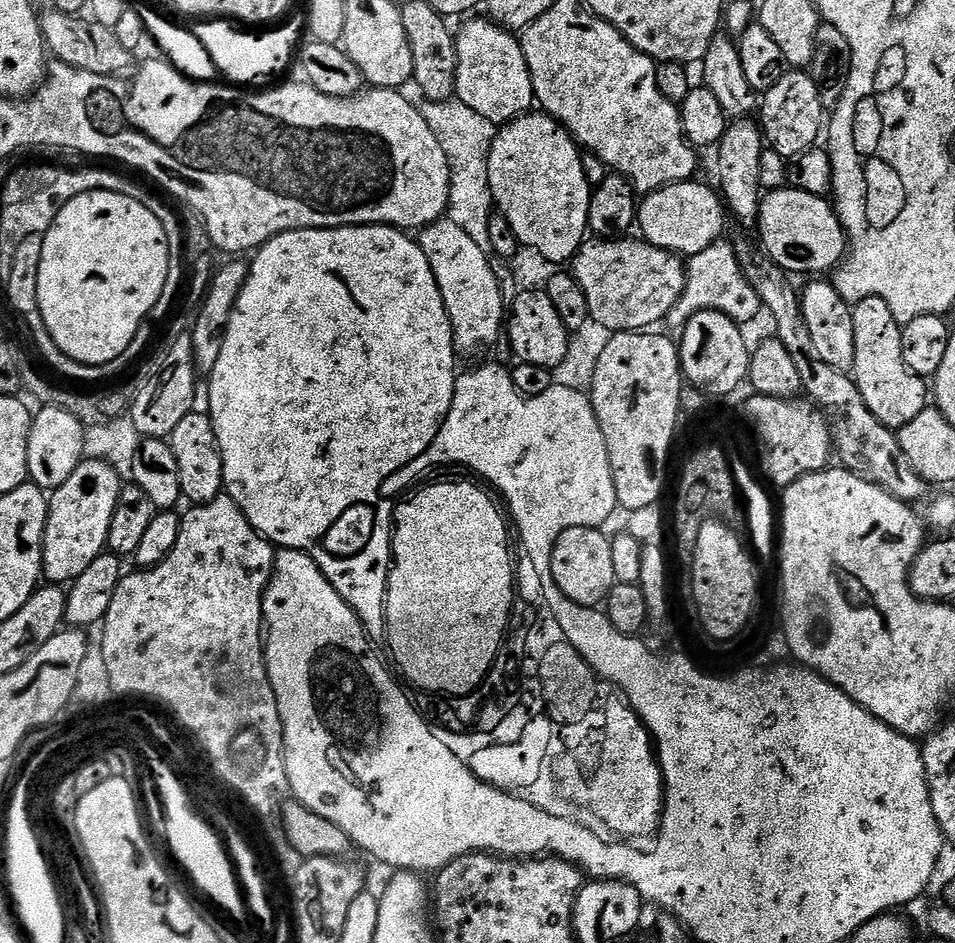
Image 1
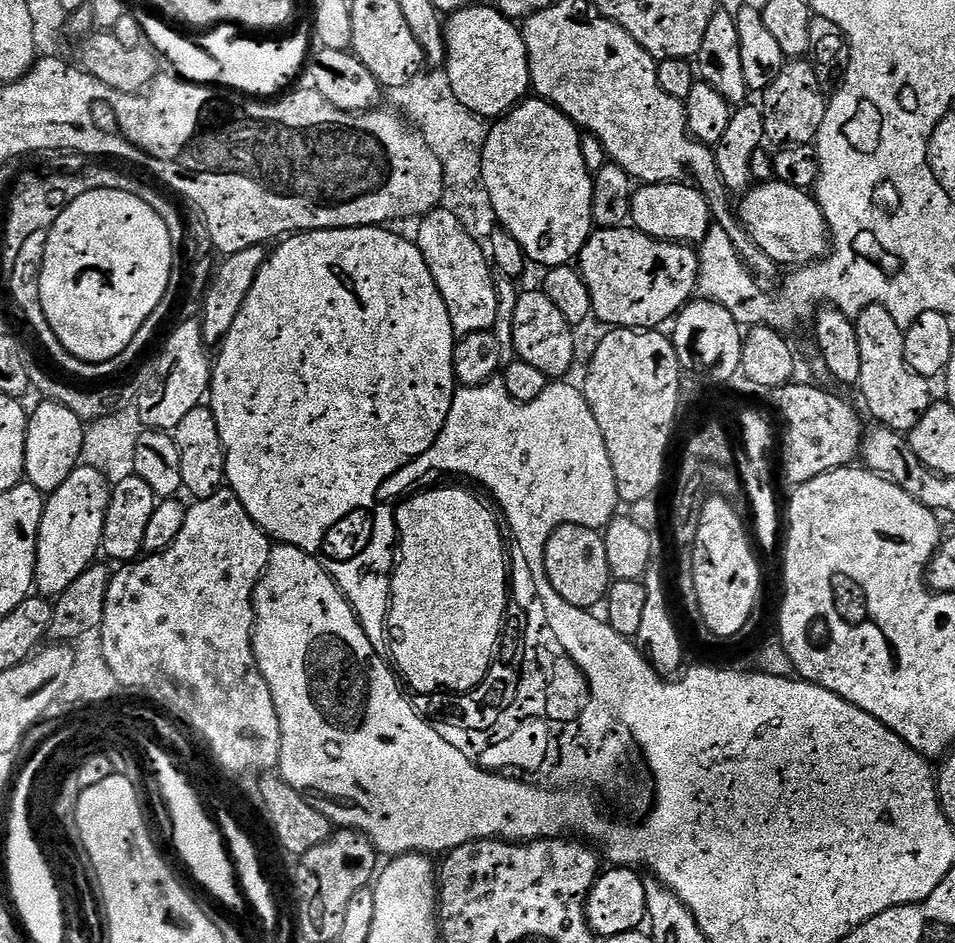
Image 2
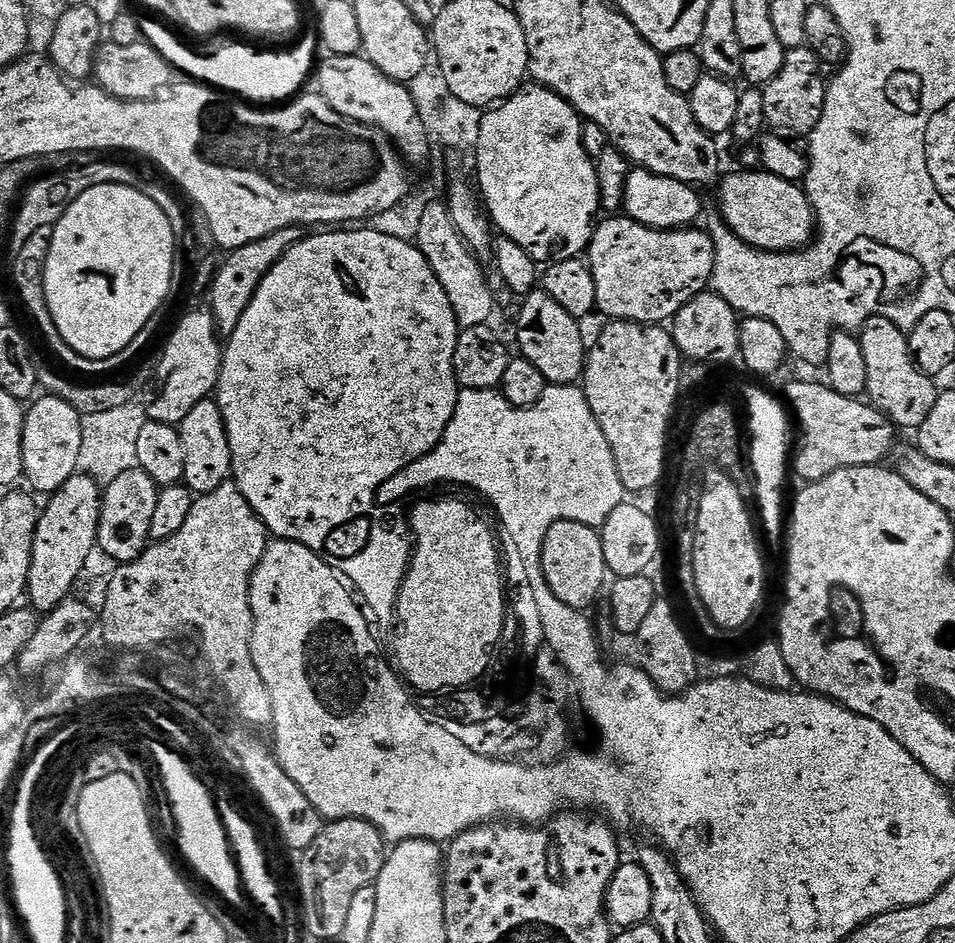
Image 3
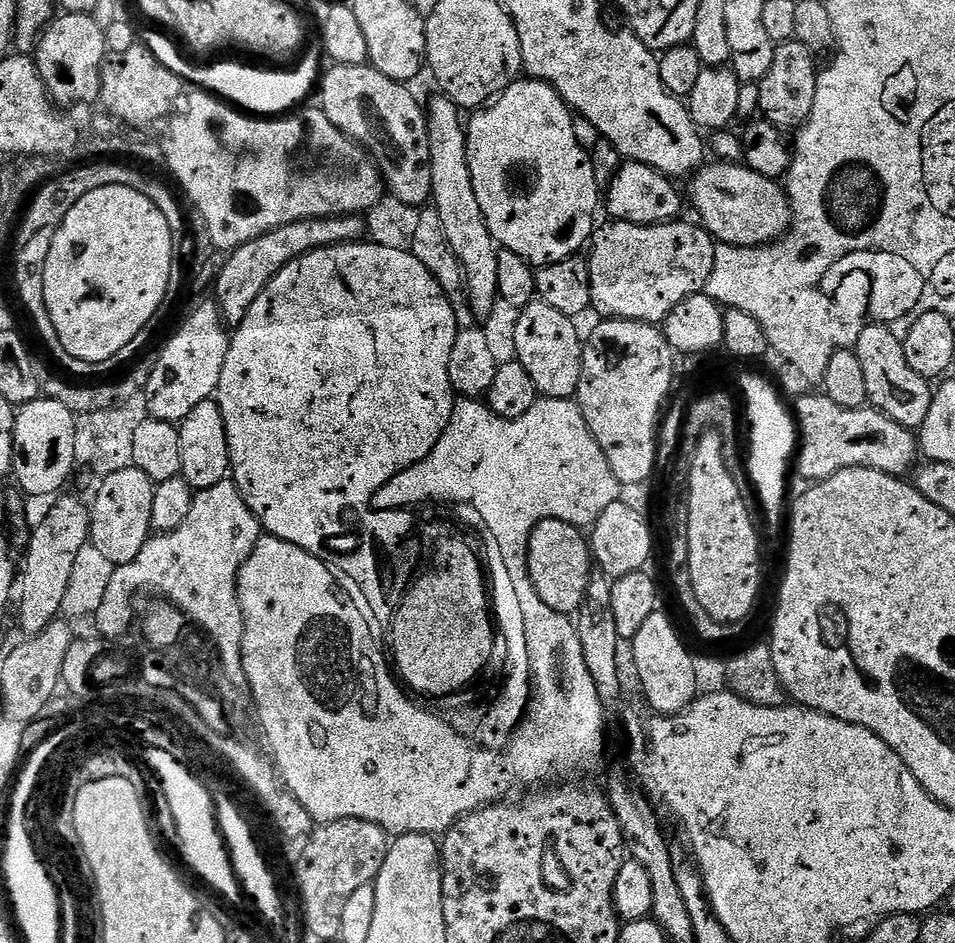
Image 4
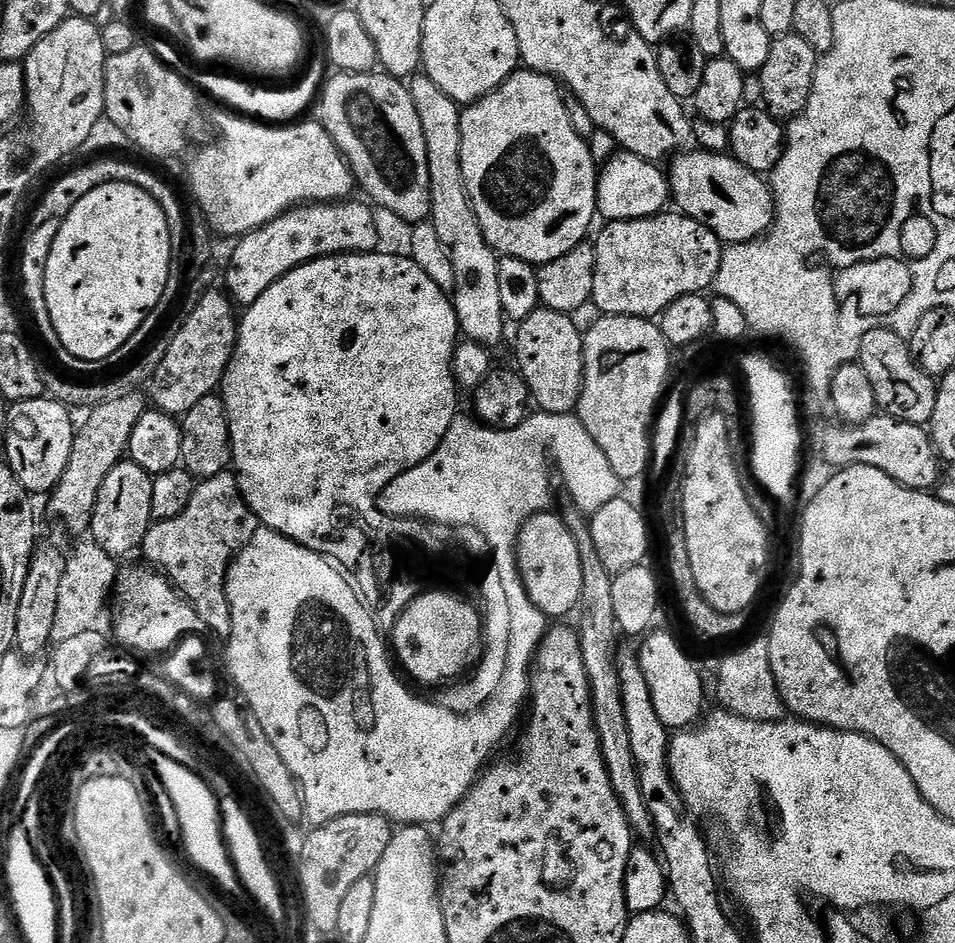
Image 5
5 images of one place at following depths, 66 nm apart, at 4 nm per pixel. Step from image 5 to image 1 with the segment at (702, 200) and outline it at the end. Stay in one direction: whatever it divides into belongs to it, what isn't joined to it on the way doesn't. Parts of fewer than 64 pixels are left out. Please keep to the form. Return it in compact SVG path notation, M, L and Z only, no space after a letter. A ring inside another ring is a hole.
M791 186L769 191L761 199L758 235L763 251L768 253L768 257L779 268L789 274L831 273L840 267L850 248L850 241L835 207L823 196L815 196L806 190L798 190Z

